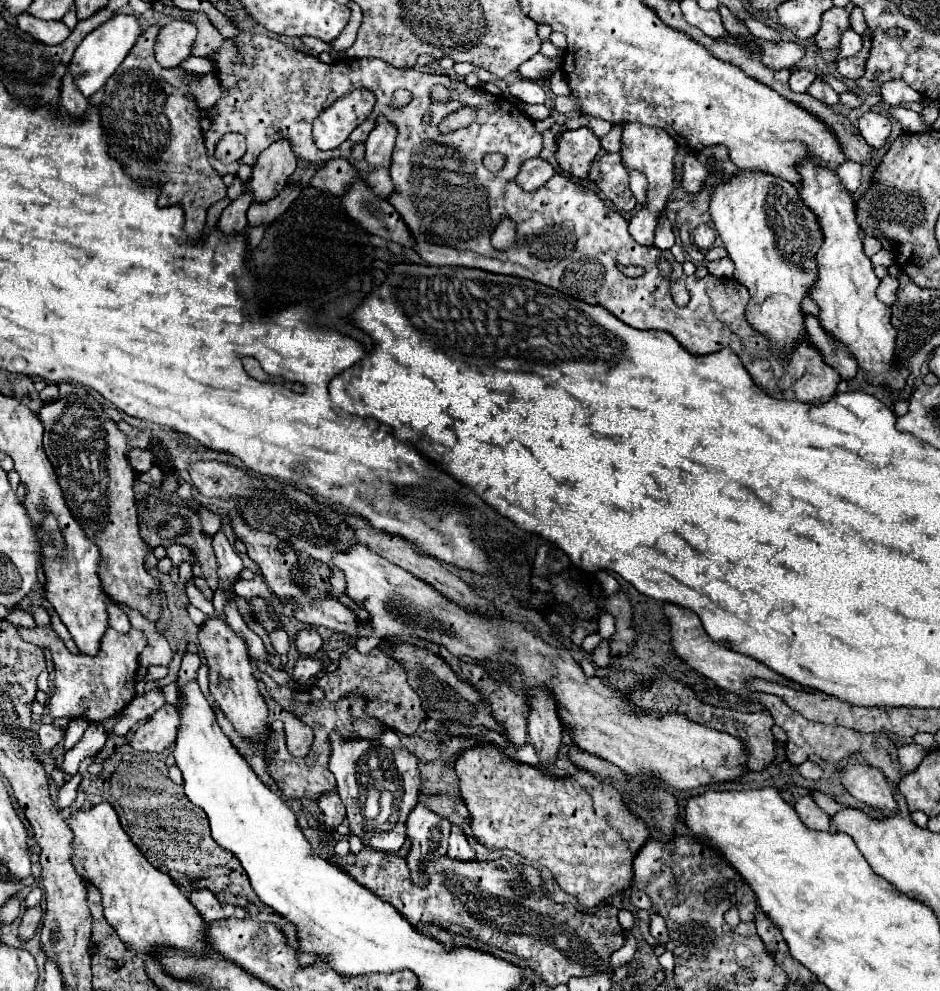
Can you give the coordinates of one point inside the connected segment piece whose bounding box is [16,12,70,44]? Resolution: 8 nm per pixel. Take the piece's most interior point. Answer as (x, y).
(48, 32)

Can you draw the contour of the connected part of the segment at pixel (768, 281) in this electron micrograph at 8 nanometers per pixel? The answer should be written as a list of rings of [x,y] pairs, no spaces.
[[[738,168],[728,178],[708,174],[704,188],[710,192],[714,226],[736,264],[734,278],[750,290],[748,322],[770,340],[774,350],[792,350],[794,342],[804,334],[800,302],[816,282],[818,272],[814,256],[822,234],[816,216],[800,200],[796,186],[764,172]]]

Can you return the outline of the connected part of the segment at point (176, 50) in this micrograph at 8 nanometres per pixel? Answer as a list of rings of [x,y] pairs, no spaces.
[[[172,20],[170,24],[166,24],[160,30],[160,34],[156,38],[156,48],[154,48],[156,60],[164,68],[178,66],[182,60],[190,58],[196,34],[198,34],[198,30],[192,22]]]

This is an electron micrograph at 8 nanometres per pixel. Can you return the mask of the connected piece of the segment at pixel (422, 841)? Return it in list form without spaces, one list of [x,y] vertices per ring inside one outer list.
[[[426,802],[414,806],[408,816],[408,838],[412,842],[408,854],[408,866],[412,870],[412,882],[418,886],[426,884],[426,876],[420,870],[422,860],[434,860],[446,854],[450,822],[440,814],[432,812]]]

